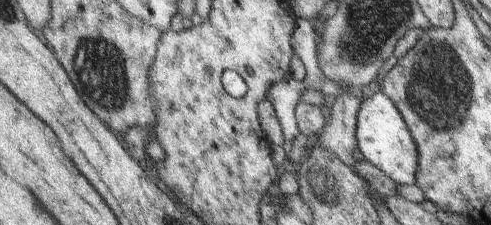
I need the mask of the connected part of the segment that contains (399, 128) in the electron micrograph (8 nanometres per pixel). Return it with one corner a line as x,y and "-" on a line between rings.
381,92
361,101
356,114
356,148
357,152
369,163
388,176
397,184
414,184
414,172
417,166
415,143
392,100
385,98

